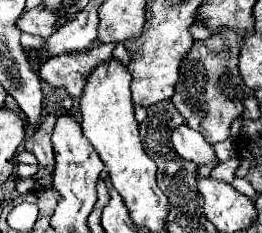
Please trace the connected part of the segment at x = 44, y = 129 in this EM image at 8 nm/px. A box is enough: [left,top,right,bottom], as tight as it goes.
[24,111,68,167]

